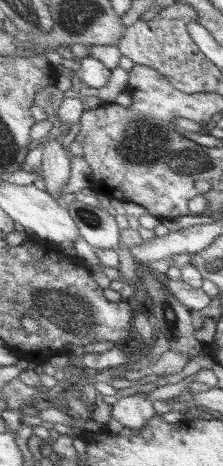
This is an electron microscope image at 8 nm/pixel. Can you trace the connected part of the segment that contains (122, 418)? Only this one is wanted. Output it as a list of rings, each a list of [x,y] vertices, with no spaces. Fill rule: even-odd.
[[[141,393],[118,397],[112,404],[111,417],[128,429],[142,429],[155,416],[153,401]]]

